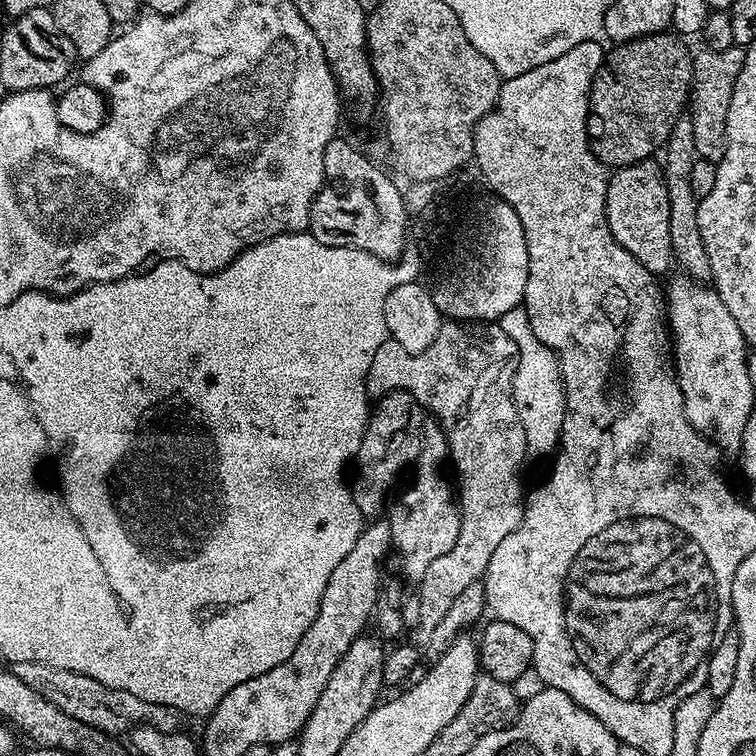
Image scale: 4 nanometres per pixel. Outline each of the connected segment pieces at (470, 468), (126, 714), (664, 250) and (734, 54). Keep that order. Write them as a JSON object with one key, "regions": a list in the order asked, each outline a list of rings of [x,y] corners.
{"regions":[[[[444,322],[440,325],[440,333],[434,342],[430,342],[430,346],[426,346],[426,350],[421,352],[407,352],[402,350],[402,346],[398,346],[398,342],[394,342],[391,338],[382,342],[382,346],[378,346],[378,351],[374,354],[374,362],[370,362],[370,370],[366,378],[366,386],[368,387],[369,397],[379,398],[385,396],[387,392],[408,392],[419,402],[420,407],[425,413],[431,414],[436,423],[443,428],[444,433],[448,436],[448,454],[450,464],[456,467],[456,472],[460,475],[460,488],[458,484],[458,507],[460,510],[460,529],[458,530],[458,542],[454,542],[454,547],[446,554],[442,554],[442,558],[434,558],[434,562],[430,562],[430,566],[426,566],[426,570],[419,577],[420,580],[420,617],[416,620],[416,629],[410,636],[411,643],[417,646],[424,646],[430,638],[430,634],[434,631],[434,626],[442,622],[442,618],[446,615],[446,610],[450,609],[458,594],[466,589],[471,583],[479,581],[483,577],[484,571],[490,566],[490,557],[494,554],[494,550],[498,550],[502,538],[506,538],[506,534],[510,534],[520,525],[520,520],[524,516],[524,502],[526,499],[526,488],[520,485],[520,467],[526,461],[526,434],[522,434],[522,422],[518,418],[518,410],[512,401],[512,383],[514,382],[514,370],[518,362],[518,346],[514,346],[514,338],[510,338],[510,334],[506,334],[506,330],[500,328],[496,322]]],[[[22,662],[15,665],[15,674],[46,698],[46,702],[54,702],[62,714],[70,714],[70,718],[78,718],[78,722],[86,722],[86,726],[94,726],[98,730],[117,738],[131,733],[140,724],[152,724],[158,730],[167,732],[181,731],[181,713],[168,702],[149,702],[129,694],[126,690],[114,690],[114,686],[102,686],[98,678],[90,678],[86,674],[78,674],[74,670],[58,670],[54,666],[46,666],[42,662]]],[[[649,158],[617,168],[609,175],[606,190],[606,218],[610,234],[646,266],[653,274],[661,274],[673,267],[670,246],[670,198],[666,198],[666,182],[661,165]]],[[[734,46],[730,50],[704,48],[692,57],[693,74],[690,95],[690,115],[694,122],[694,146],[697,157],[719,164],[726,154],[726,114],[730,114],[730,97],[734,94],[734,82],[742,74],[744,48]]]]}

